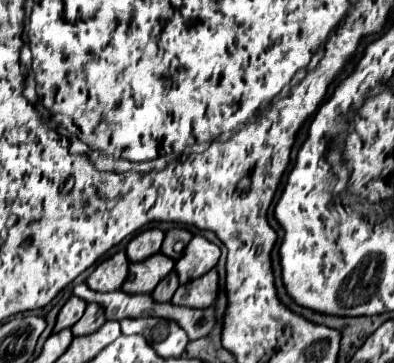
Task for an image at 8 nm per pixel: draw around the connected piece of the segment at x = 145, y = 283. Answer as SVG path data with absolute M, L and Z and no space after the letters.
M156 253L144 261L130 263L128 279L124 281L122 289L130 295L134 293L152 293L154 287L174 269L174 261L164 253Z

